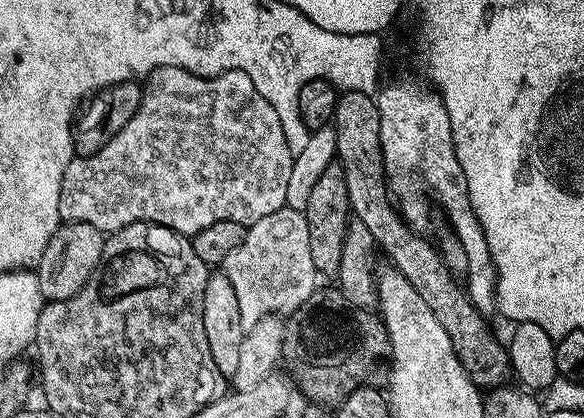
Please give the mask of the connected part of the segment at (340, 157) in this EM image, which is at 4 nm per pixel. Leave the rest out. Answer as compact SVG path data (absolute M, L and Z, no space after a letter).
M343 91L338 96L336 113L332 124L337 150L337 162L344 169L344 181L348 181L348 197L353 218L359 219L368 227L375 244L386 250L391 264L398 268L404 277L424 297L428 309L440 321L460 365L470 375L470 380L480 389L493 389L503 386L511 378L510 357L507 348L490 332L483 312L474 307L469 295L456 280L455 272L442 260L439 250L416 232L410 231L411 224L400 214L386 186L386 174L382 164L380 149L380 113L378 100L374 95L365 95L359 91Z

